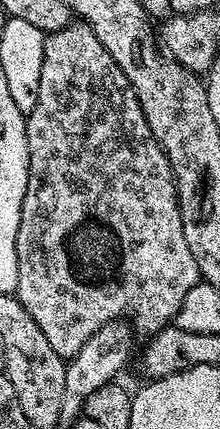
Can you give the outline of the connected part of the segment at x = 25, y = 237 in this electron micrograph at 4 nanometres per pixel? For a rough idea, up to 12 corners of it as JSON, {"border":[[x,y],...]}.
{"border":[[43,45],[16,296],[69,361],[201,270],[131,81]]}

